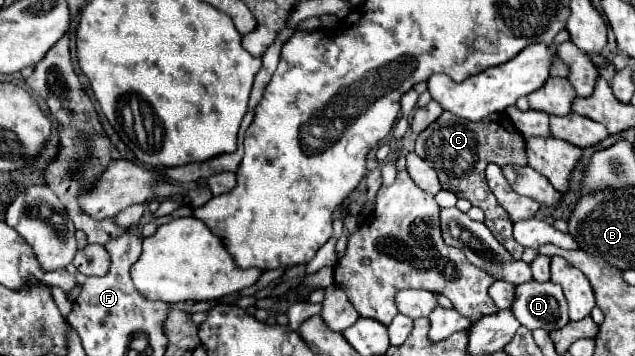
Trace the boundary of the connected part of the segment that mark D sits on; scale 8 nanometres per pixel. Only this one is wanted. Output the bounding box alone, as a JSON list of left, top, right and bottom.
[511,282,569,332]

